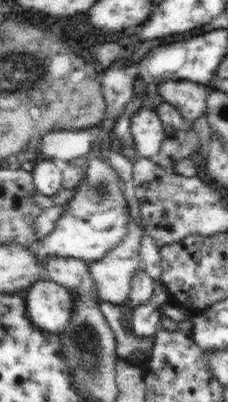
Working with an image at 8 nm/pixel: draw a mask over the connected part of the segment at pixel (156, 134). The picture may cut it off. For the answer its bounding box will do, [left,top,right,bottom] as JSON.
[130,108,165,159]

